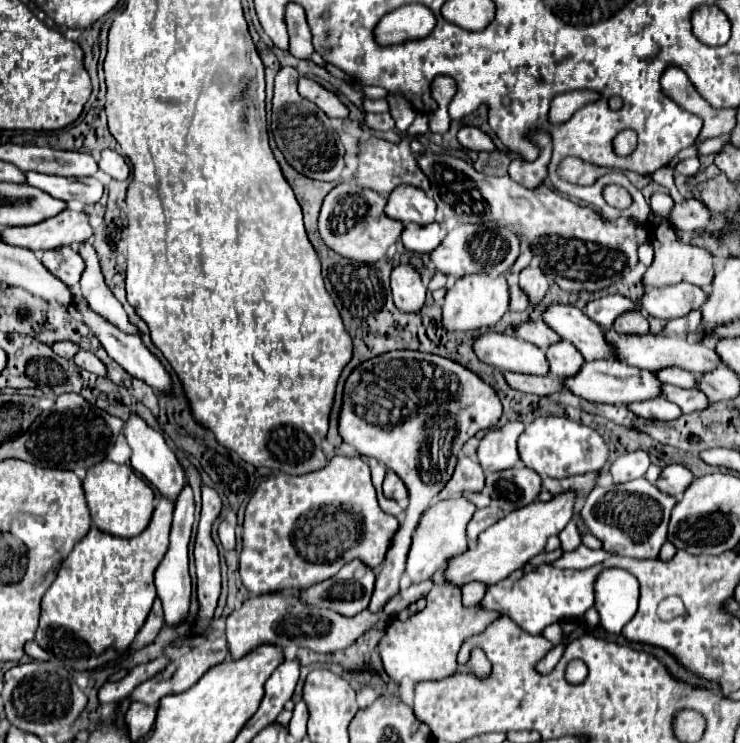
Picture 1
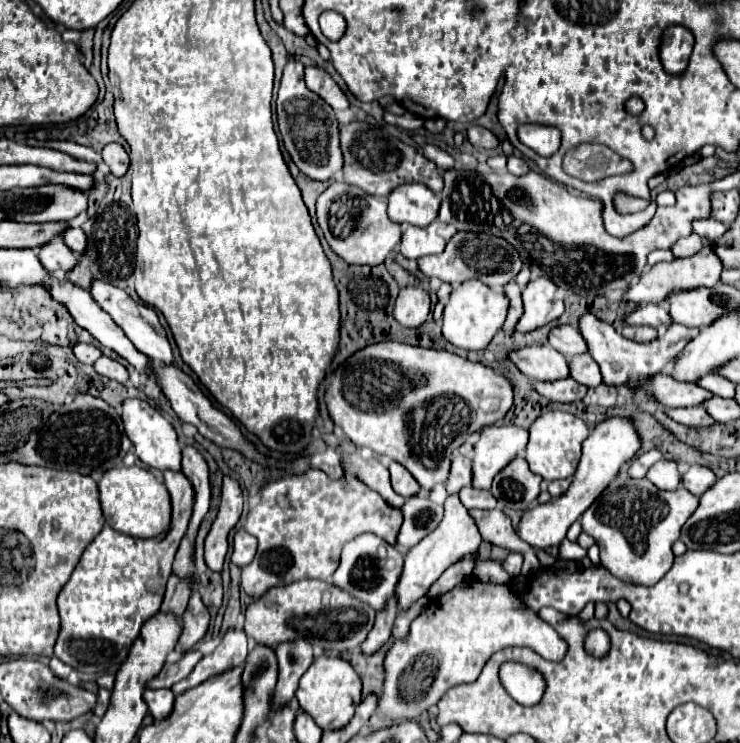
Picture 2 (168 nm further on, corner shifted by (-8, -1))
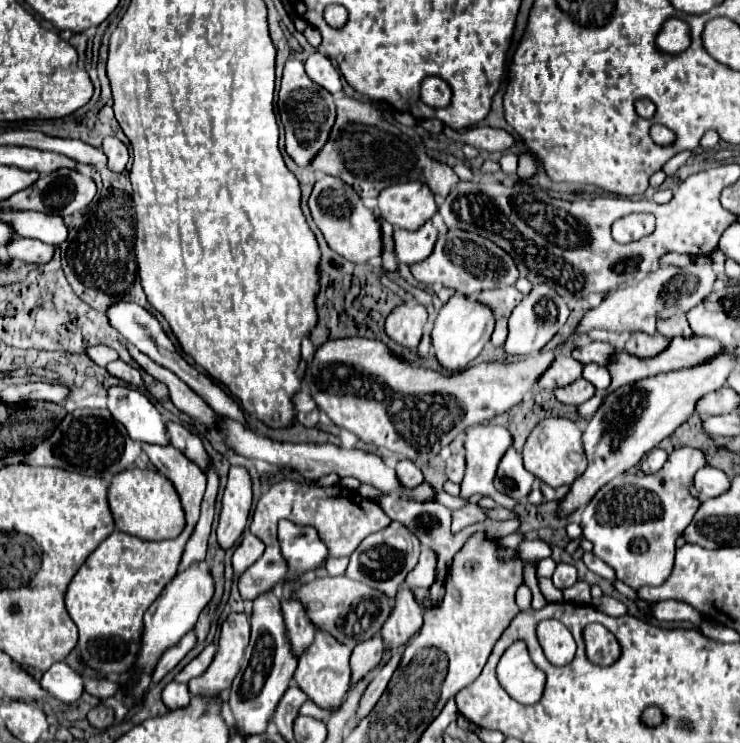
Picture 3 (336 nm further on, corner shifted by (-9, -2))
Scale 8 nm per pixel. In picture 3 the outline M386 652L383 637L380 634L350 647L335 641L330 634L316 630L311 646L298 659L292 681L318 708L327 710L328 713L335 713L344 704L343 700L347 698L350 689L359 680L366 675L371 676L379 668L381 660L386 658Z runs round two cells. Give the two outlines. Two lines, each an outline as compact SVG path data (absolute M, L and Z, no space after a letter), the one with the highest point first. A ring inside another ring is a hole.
M316 630L315 638L307 652L298 659L298 665L293 675L293 684L299 686L300 690L311 699L311 702L328 713L335 713L341 708L347 693L353 687L350 668L350 657L352 647L335 641L330 634L320 633Z
M380 634L352 647L350 657L352 685L354 686L366 675L371 676L379 668L381 660L386 658L386 652Z

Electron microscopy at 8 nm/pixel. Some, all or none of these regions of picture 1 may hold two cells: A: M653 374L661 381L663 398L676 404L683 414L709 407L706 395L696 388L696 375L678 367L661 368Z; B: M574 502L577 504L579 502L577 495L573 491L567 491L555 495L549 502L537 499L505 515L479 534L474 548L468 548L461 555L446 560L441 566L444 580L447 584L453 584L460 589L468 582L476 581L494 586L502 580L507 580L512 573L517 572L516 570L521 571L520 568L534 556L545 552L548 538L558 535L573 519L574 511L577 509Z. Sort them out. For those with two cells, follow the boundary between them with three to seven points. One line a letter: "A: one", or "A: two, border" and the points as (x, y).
A: two, border (661, 383), (672, 383), (680, 387), (695, 388)
B: one

